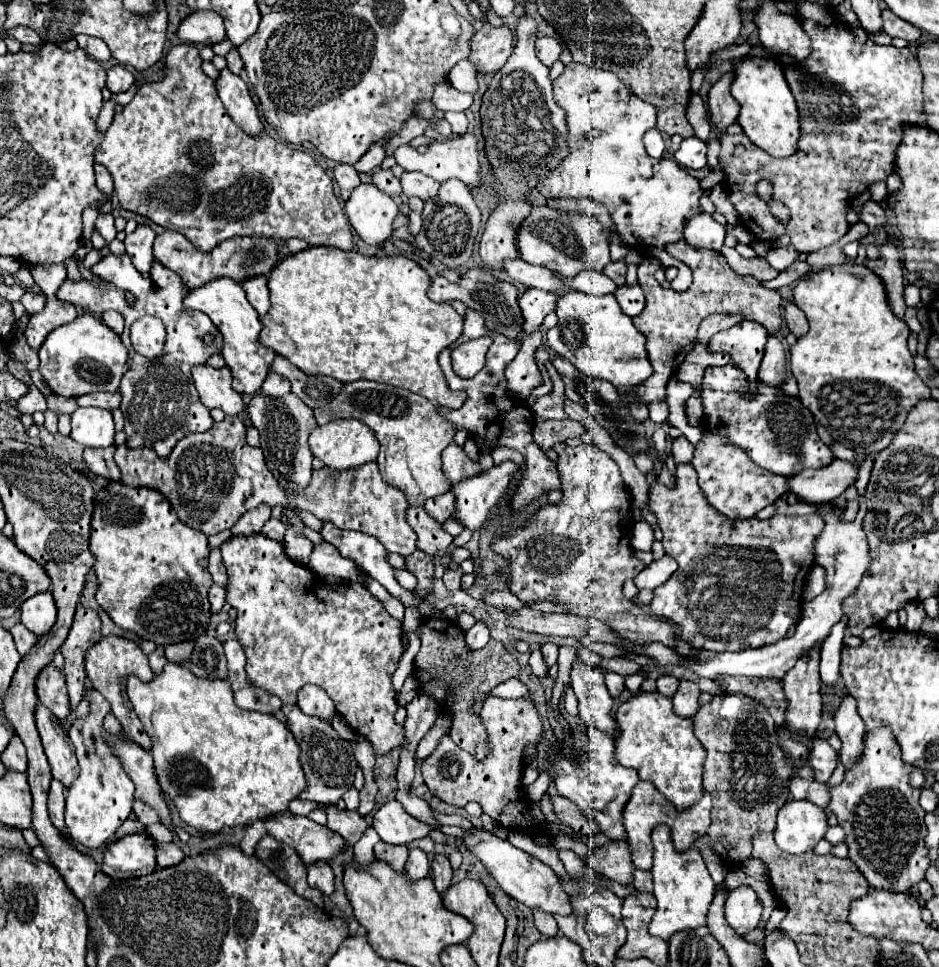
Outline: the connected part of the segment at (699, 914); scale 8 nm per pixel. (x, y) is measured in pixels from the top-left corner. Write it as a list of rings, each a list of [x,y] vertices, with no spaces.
[[[657,826],[651,838],[653,838],[651,874],[653,874],[653,884],[655,884],[653,894],[657,900],[657,910],[649,926],[649,932],[657,938],[669,940],[673,934],[681,930],[695,930],[695,928],[705,926],[709,904],[713,902],[713,896],[715,896],[715,882],[709,876],[699,850],[689,850],[683,854],[675,852],[667,826]]]

